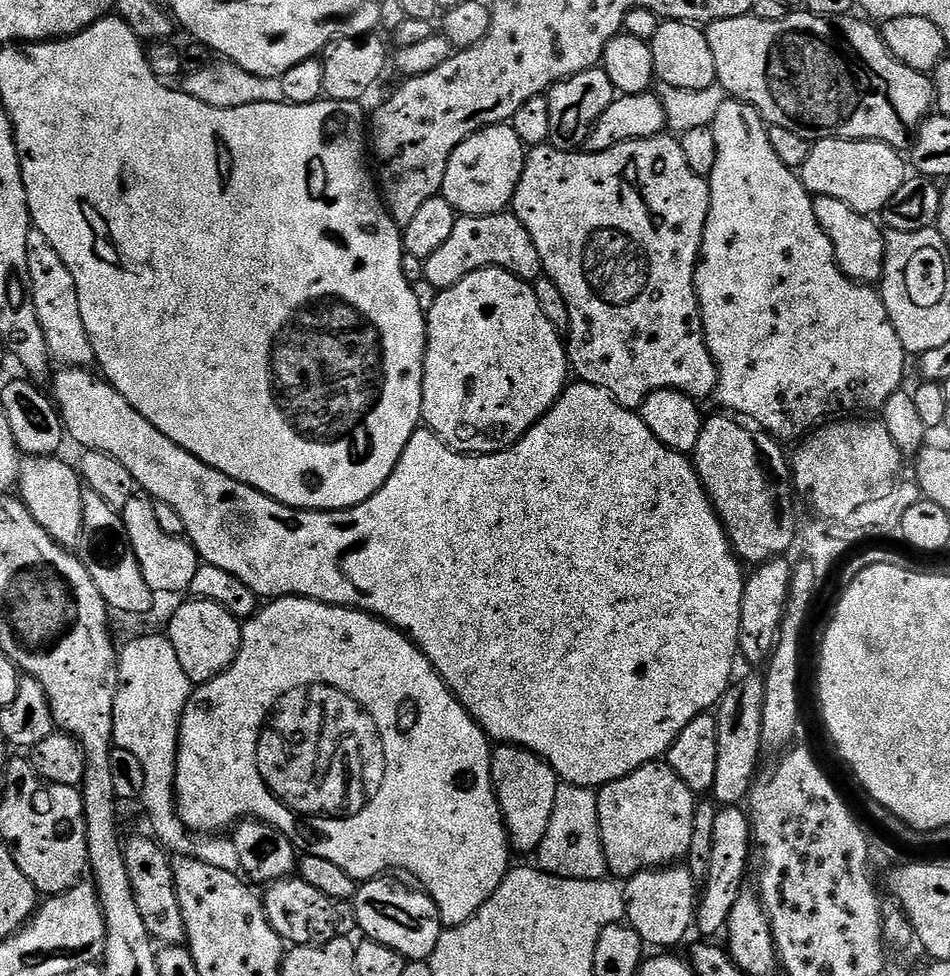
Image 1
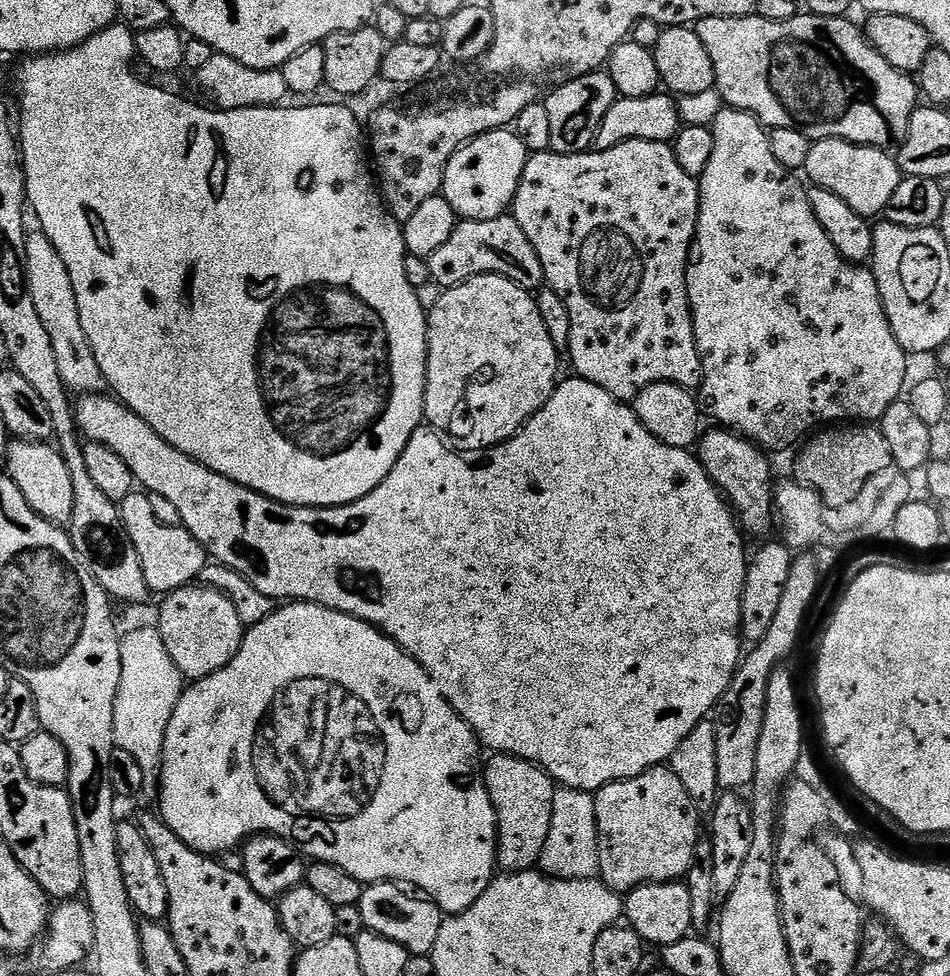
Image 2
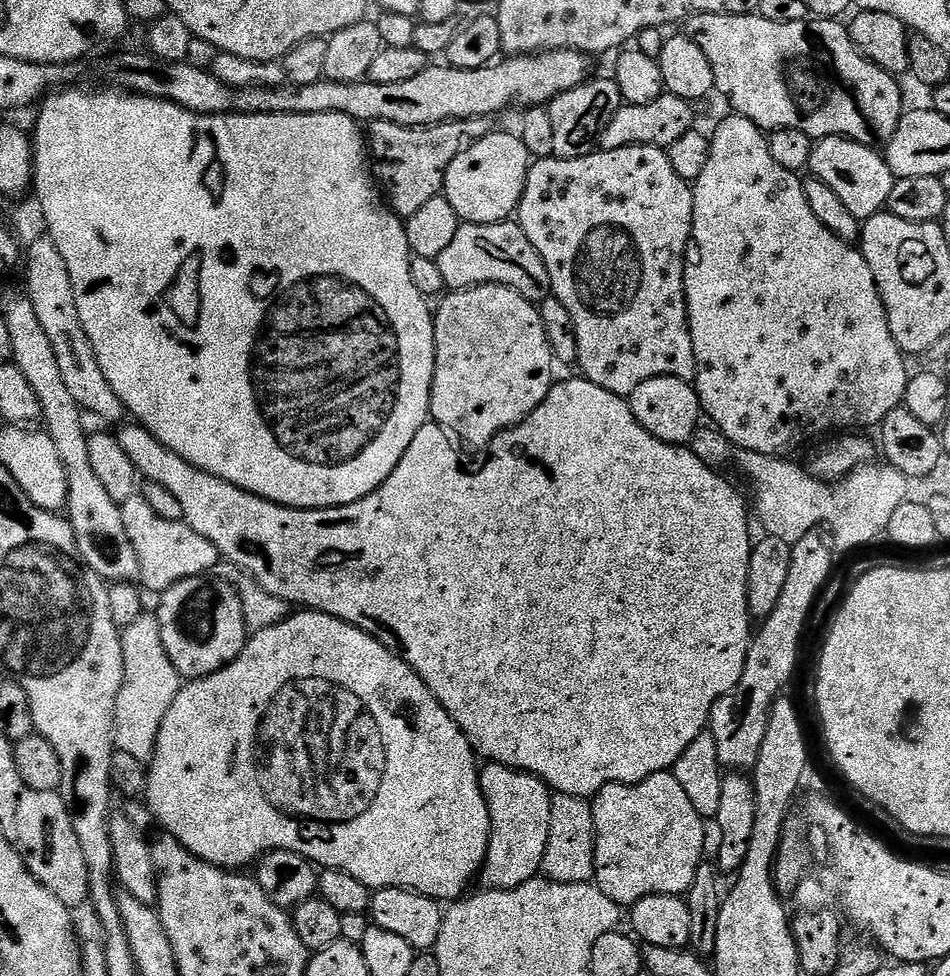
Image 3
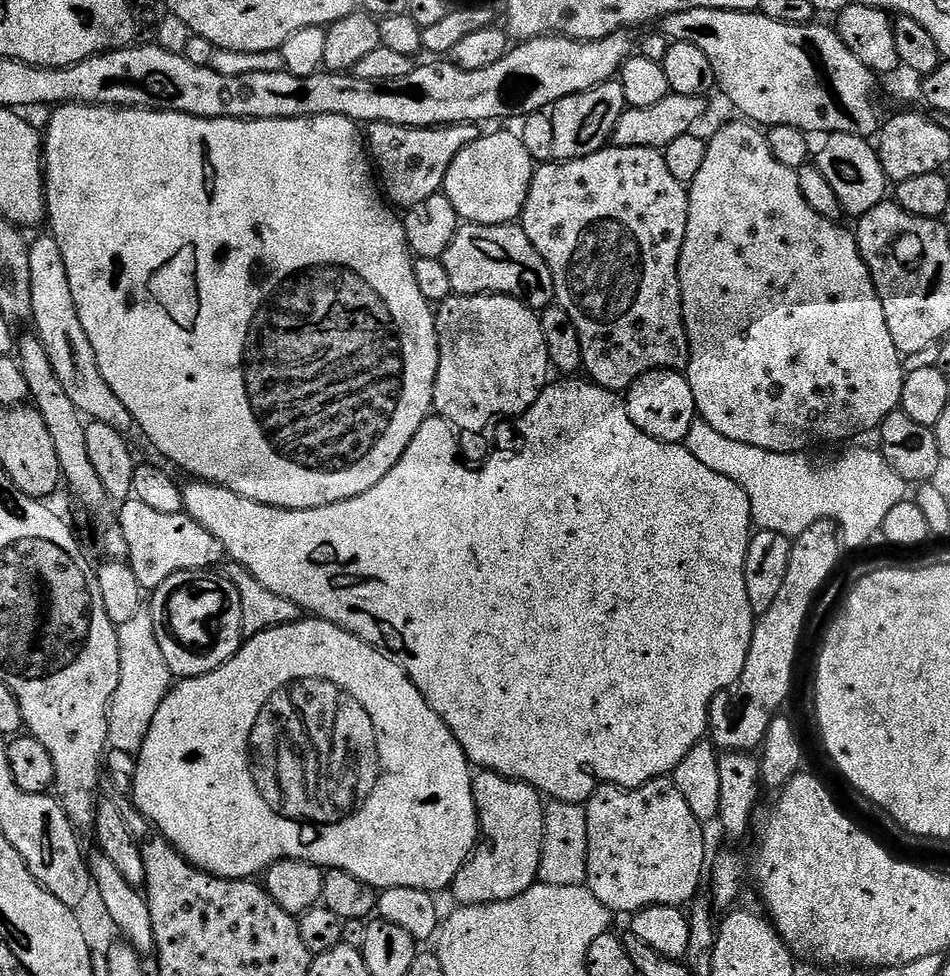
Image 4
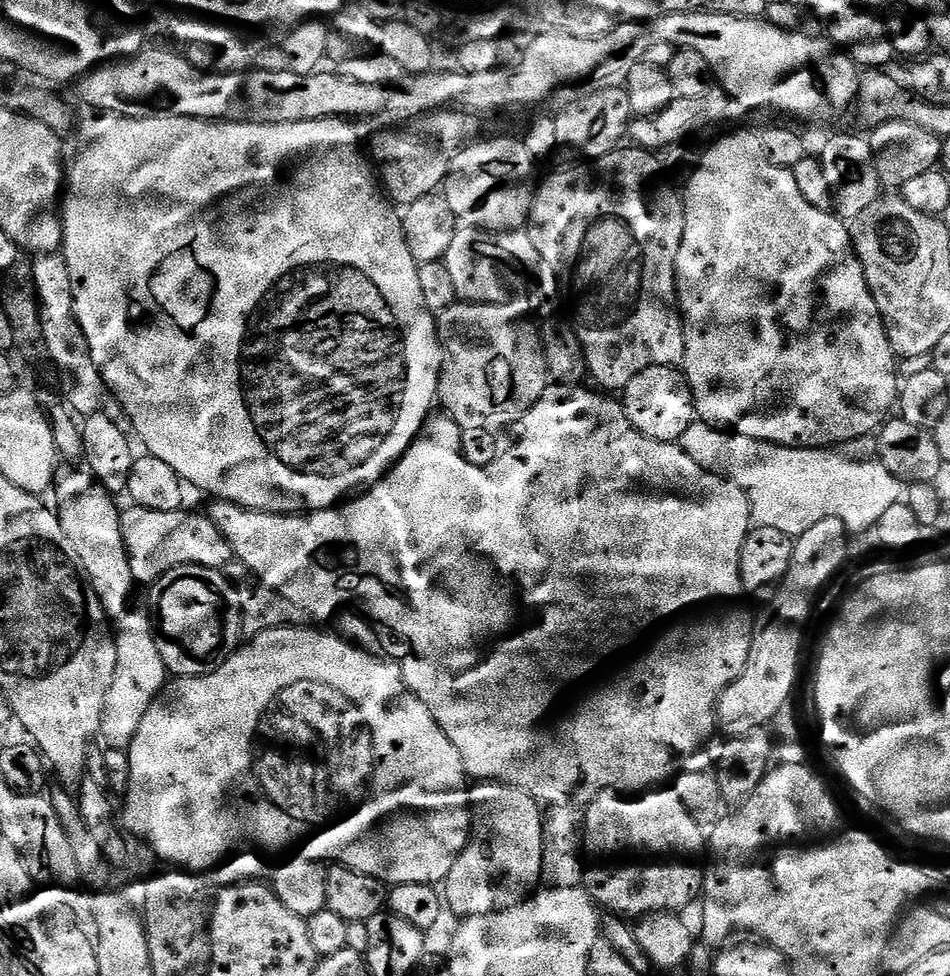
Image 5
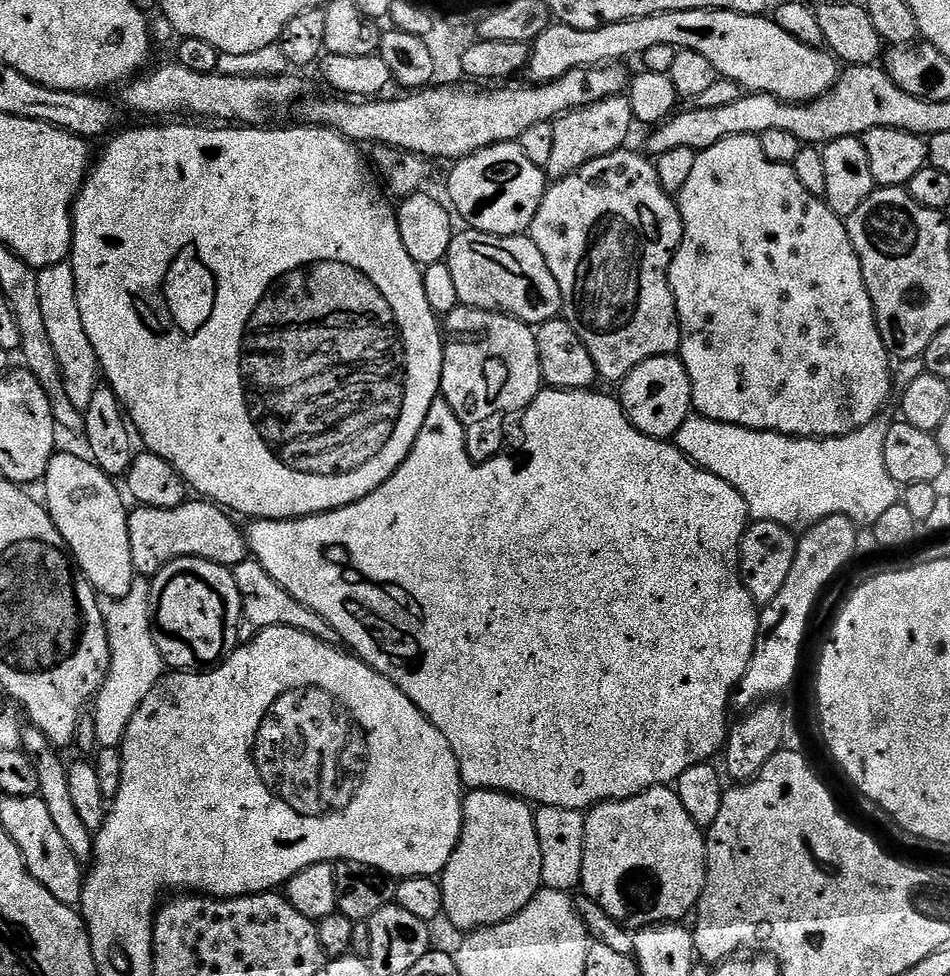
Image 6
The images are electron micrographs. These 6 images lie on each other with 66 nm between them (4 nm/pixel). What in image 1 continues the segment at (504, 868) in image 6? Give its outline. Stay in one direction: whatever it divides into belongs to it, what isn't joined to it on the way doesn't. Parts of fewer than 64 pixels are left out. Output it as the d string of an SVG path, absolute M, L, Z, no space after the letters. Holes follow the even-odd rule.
M502 744L492 754L492 783L496 786L496 797L504 815L509 845L517 853L535 853L542 838L546 838L546 826L550 826L550 814L554 814L554 798L558 798L558 790L562 783L560 777L538 754L519 748L517 744Z

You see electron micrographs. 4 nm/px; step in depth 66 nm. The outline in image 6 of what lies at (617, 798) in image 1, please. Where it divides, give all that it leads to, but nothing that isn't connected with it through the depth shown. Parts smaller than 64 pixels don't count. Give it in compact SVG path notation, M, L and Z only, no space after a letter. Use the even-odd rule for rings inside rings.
M661 786L651 788L637 796L631 796L629 800L606 800L602 804L596 805L584 817L586 834L584 835L584 849L582 850L582 878L580 879L580 888L583 895L589 896L614 922L618 922L623 928L629 930L639 930L641 928L651 928L653 924L670 924L673 922L683 921L684 915L691 913L696 905L700 902L700 896L704 893L704 887L708 881L708 846L706 843L705 833L686 814L686 809L682 807L682 802L678 798L675 787Z

